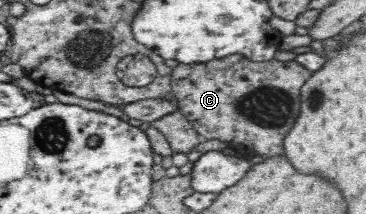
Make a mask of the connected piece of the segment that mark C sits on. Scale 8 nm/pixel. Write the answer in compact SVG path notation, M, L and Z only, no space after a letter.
M237 53L204 63L179 63L172 68L170 81L171 92L177 100L177 110L192 123L202 139L216 138L221 142L233 142L235 148L245 146L263 157L275 157L283 154L283 138L293 128L293 122L299 114L300 88L312 74L311 70L295 60L255 62Z

